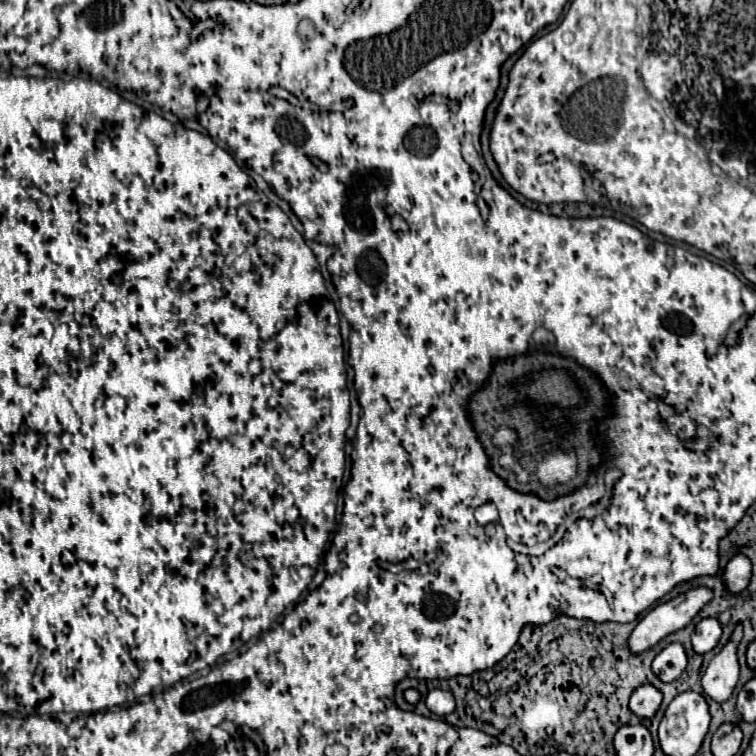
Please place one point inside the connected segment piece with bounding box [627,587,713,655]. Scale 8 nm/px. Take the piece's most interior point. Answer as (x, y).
(675, 614)

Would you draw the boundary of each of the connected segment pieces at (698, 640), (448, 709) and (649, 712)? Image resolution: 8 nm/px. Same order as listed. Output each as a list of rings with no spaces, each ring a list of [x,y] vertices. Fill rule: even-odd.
[[[701,619],[691,635],[691,645],[695,653],[711,651],[721,637],[721,625],[717,619]]]
[[[441,689],[429,691],[429,695],[425,697],[425,703],[429,711],[439,717],[449,715],[455,709],[455,697],[449,691],[441,691]]]
[[[641,685],[629,701],[629,709],[641,717],[641,719],[651,719],[655,711],[661,705],[661,693],[653,685]]]

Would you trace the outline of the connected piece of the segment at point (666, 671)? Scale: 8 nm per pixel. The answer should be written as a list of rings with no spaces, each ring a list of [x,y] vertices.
[[[681,643],[667,645],[651,663],[651,671],[663,683],[675,681],[675,677],[679,677],[685,667],[687,667],[687,655],[685,655],[685,649]]]

